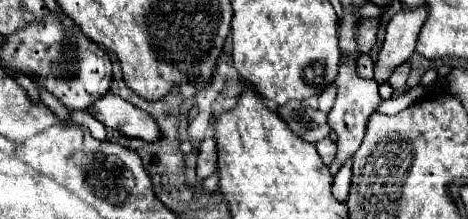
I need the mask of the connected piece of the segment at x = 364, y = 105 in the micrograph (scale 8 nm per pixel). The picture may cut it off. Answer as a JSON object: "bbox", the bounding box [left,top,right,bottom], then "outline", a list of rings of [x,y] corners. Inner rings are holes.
{"bbox":[329,53,381,163],"outline":[[[341,53],[339,57],[339,75],[337,75],[337,101],[329,113],[329,125],[333,127],[333,131],[337,133],[337,159],[341,163],[345,163],[361,145],[363,135],[365,135],[365,123],[367,117],[377,109],[377,105],[381,103],[381,97],[377,95],[377,81],[367,81],[361,79],[355,73],[355,65],[357,59],[345,59],[345,53]]]}

